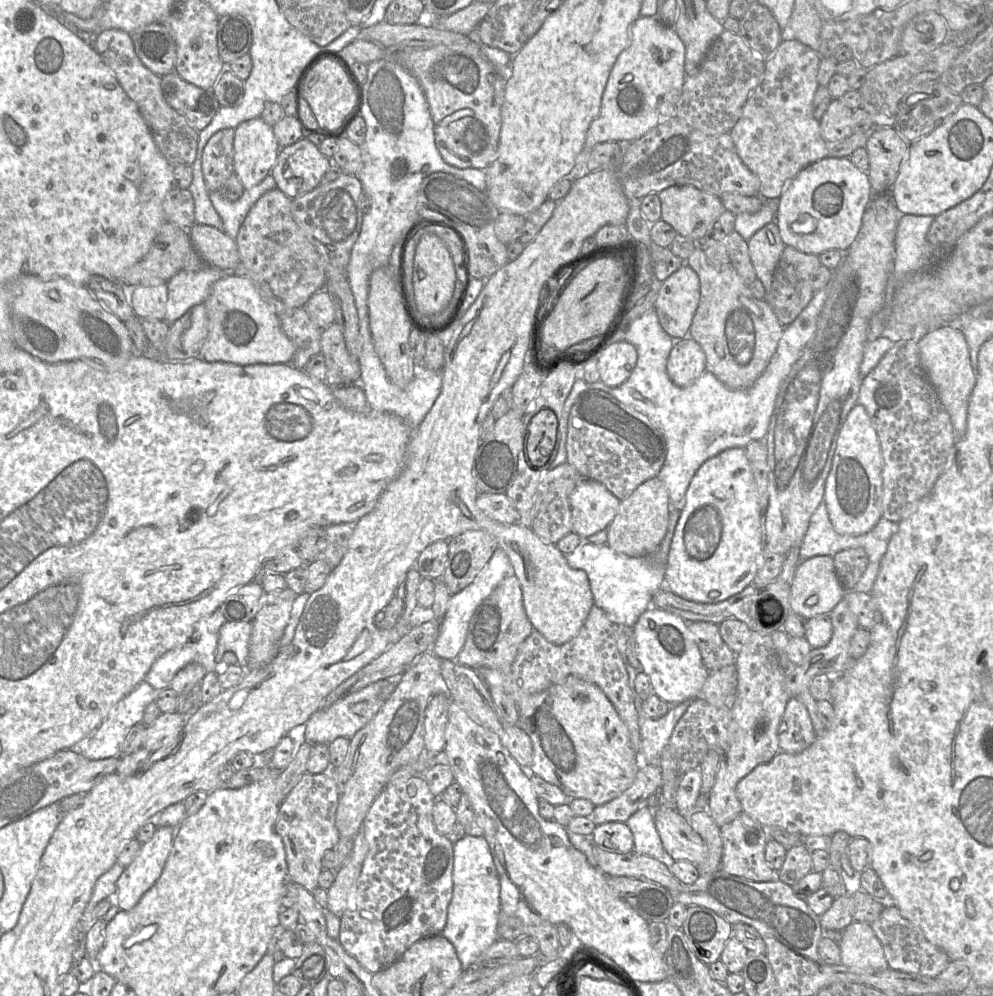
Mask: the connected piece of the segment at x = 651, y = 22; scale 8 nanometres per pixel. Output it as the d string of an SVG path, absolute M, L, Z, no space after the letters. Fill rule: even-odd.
M640 16L630 30L630 45L616 59L604 89L599 115L591 122L584 147L576 158L574 179L589 172L587 162L593 147L602 142L616 141L623 145L635 141L662 121L676 116L677 103L687 78L685 73L685 45L672 26L666 26L657 17Z

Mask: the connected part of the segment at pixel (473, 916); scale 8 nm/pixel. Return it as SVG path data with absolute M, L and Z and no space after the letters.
M465 835L454 844L452 880L453 893L441 935L453 944L465 970L477 965L480 955L499 939L501 884L489 845L483 836Z

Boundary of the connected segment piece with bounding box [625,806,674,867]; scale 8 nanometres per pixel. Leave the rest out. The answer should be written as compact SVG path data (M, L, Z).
M640 806L625 823L633 834L634 851L660 860L670 867L674 860L663 847L651 808Z

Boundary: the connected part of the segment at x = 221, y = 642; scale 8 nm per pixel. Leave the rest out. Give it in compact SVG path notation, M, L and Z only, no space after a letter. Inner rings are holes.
M225 622L219 630L216 663L223 667L224 654L233 652L238 658L238 664L246 669L251 631L250 622Z

